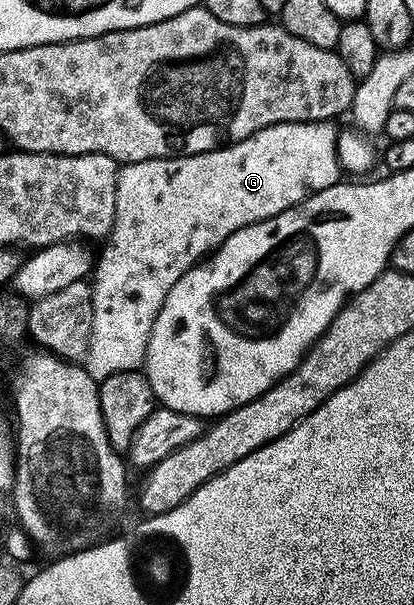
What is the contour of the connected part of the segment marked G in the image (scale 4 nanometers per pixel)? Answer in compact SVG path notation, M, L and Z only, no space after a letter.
M327 120L276 124L213 152L144 160L118 167L113 230L107 237L106 248L96 257L91 273L93 341L85 360L93 378L100 382L113 374L138 371L144 365L153 327L167 302L167 294L171 294L171 286L228 236L302 204L311 194L320 194L342 179L343 169L337 160L337 126Z

